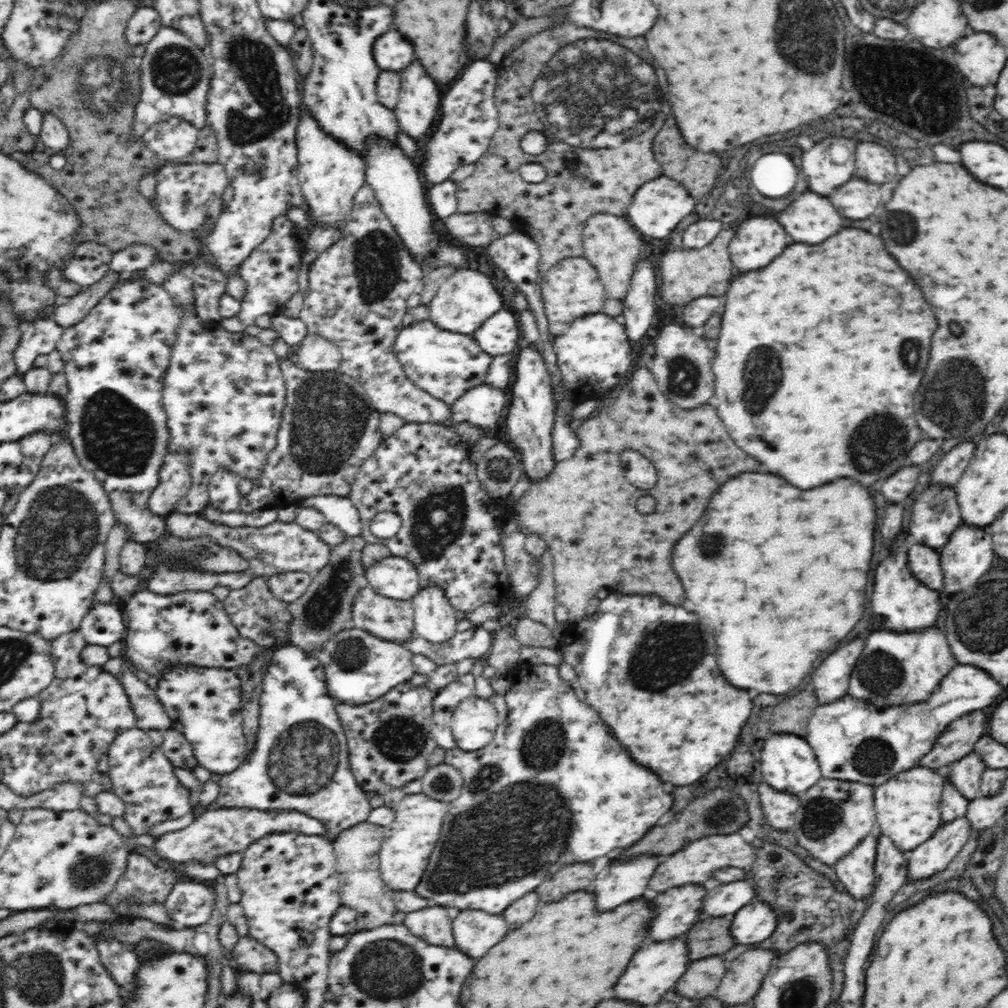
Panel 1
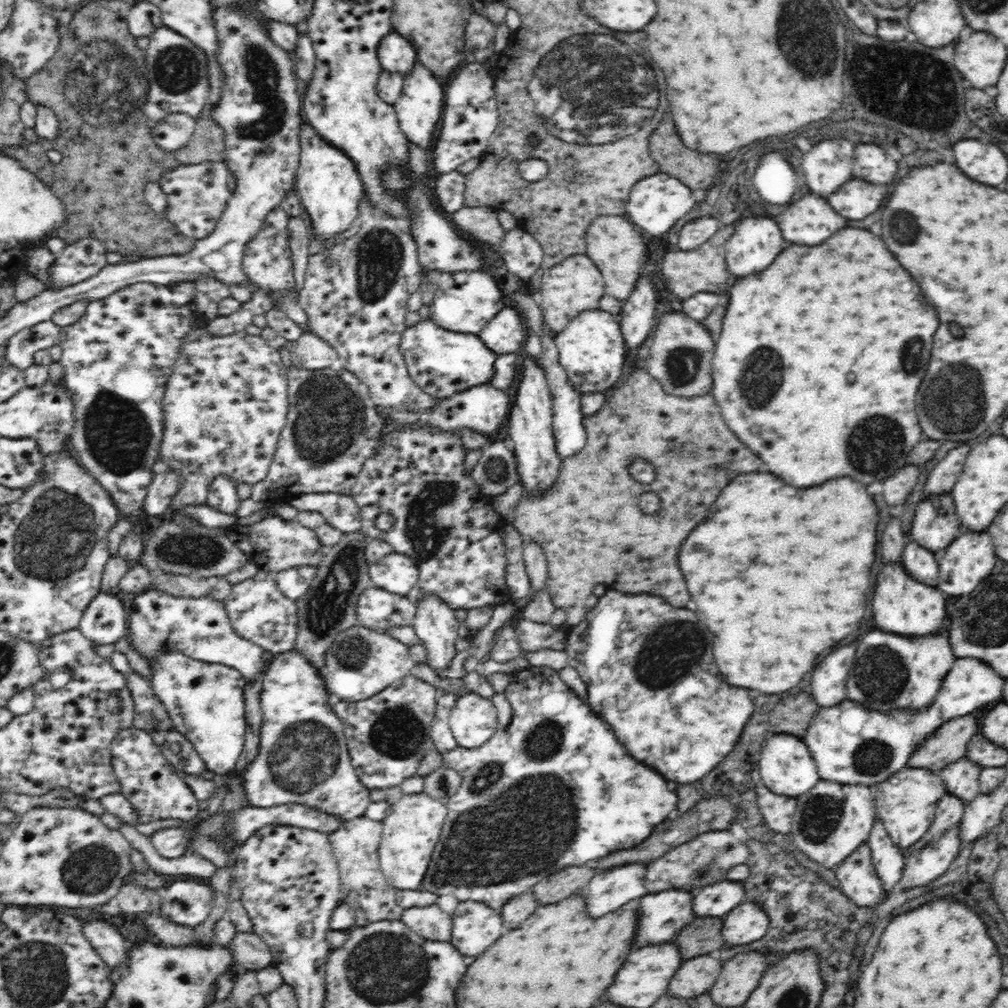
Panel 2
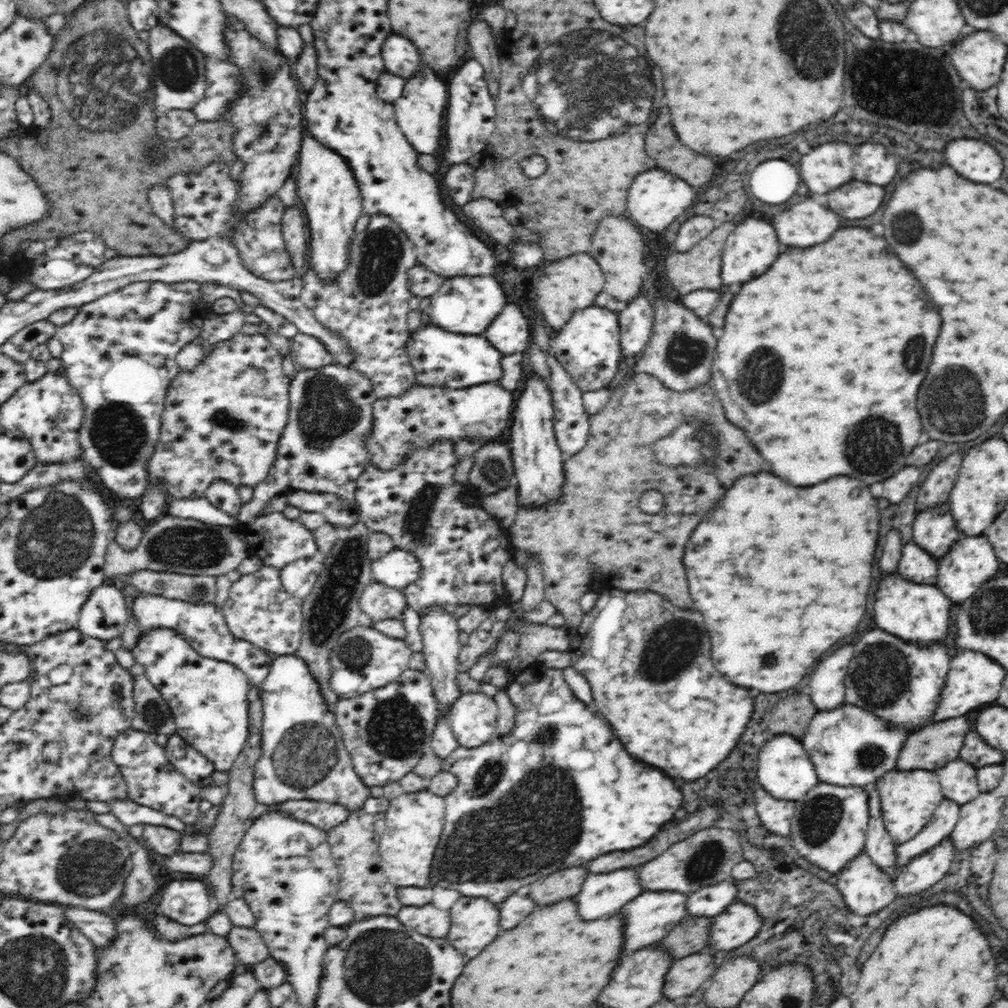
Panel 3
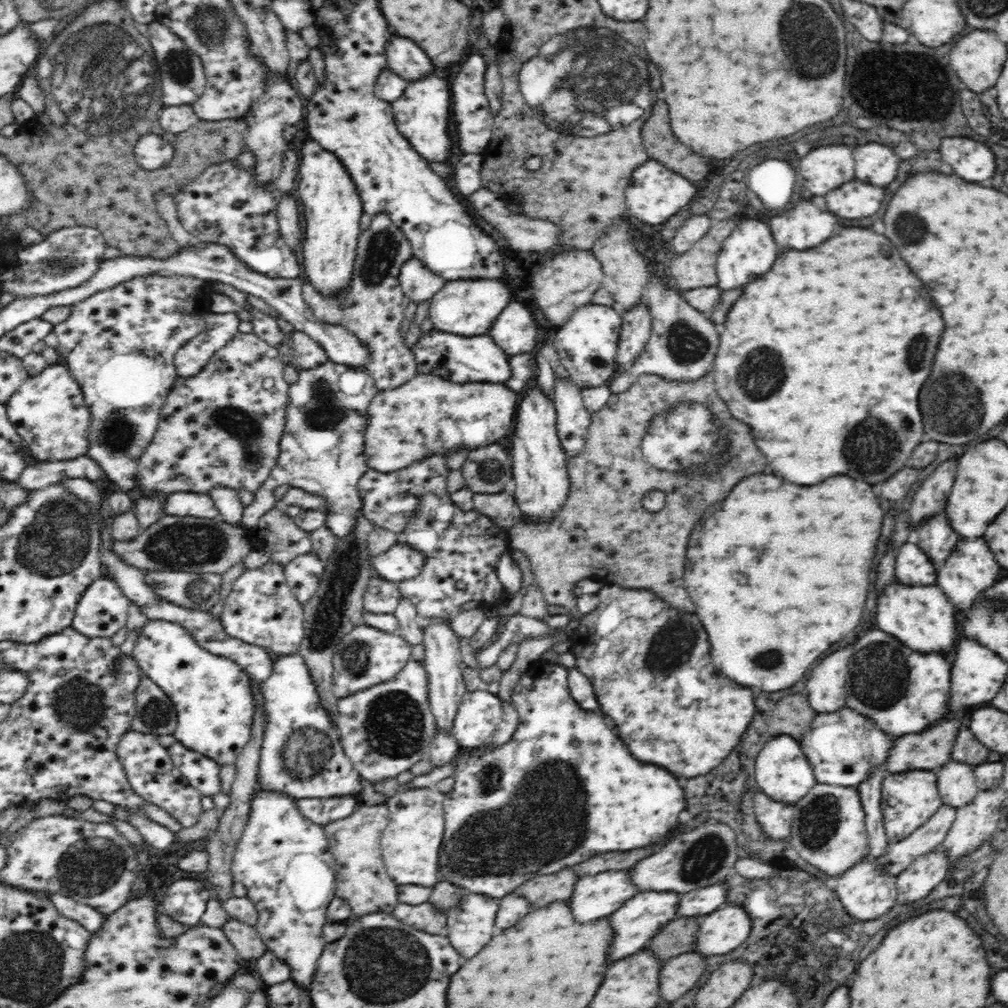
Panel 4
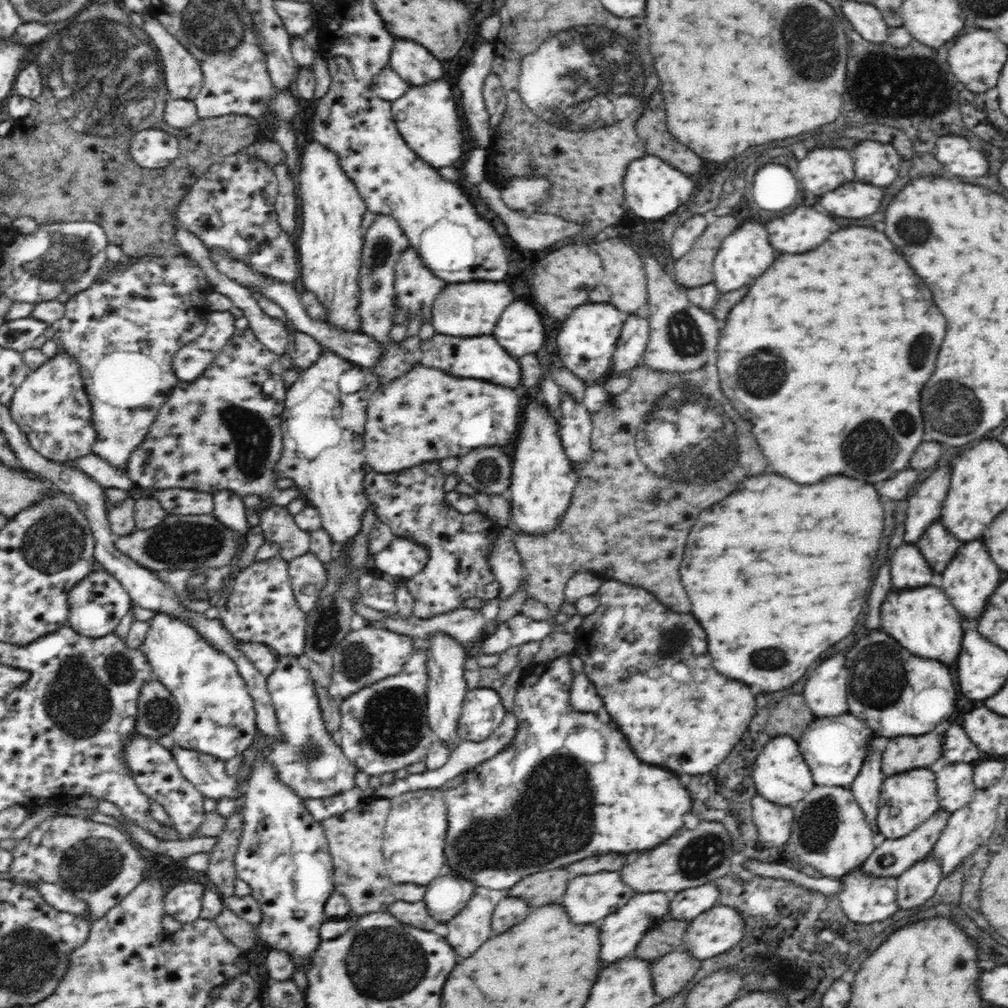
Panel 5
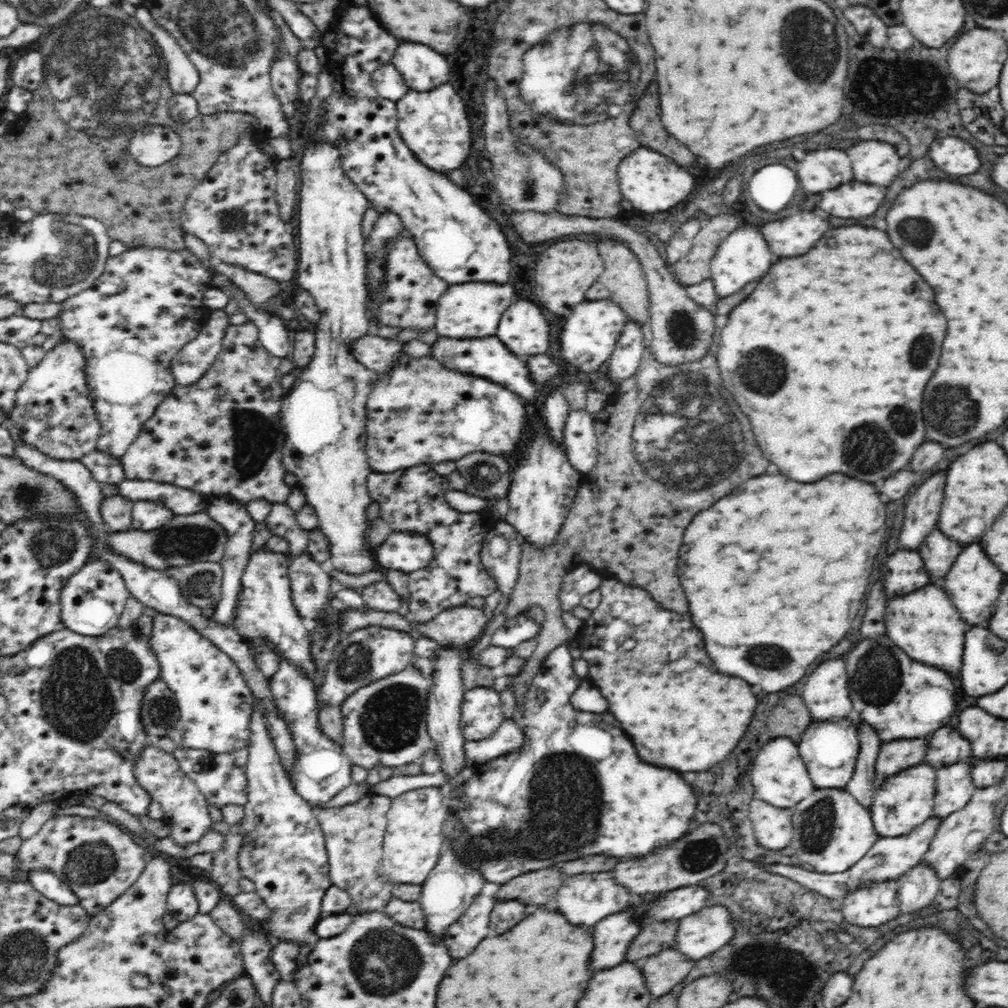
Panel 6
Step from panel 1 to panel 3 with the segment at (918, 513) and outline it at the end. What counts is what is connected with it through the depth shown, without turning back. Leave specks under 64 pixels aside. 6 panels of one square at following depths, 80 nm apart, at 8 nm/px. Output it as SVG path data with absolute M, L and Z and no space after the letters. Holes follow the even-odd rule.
M948 504L920 512L914 522L914 542L926 548L926 552L930 552L936 558L944 556L950 550L950 546L960 538Z

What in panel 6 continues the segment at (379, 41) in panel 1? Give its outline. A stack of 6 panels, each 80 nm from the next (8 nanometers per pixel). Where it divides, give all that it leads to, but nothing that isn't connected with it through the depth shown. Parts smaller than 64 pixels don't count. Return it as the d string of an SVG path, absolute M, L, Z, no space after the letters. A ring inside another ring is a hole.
M406 41L397 46L391 63L410 89L424 92L448 83L450 64L444 56L446 53L425 44Z

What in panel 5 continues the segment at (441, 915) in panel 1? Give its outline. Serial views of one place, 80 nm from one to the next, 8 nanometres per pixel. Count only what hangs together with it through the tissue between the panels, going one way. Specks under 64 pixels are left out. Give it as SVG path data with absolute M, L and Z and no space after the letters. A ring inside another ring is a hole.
M395 900L394 904L390 904L388 912L400 922L419 928L420 930L427 930L428 932L438 931L434 928L441 928L438 921L430 915L426 909L426 903L420 902L404 902L402 900Z

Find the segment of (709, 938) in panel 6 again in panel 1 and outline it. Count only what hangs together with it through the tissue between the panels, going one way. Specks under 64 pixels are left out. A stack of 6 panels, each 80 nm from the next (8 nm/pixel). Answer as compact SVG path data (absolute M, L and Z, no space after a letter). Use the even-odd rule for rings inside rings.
M758 901L746 904L732 916L730 935L736 944L760 945L769 939L778 926L776 911L770 905Z

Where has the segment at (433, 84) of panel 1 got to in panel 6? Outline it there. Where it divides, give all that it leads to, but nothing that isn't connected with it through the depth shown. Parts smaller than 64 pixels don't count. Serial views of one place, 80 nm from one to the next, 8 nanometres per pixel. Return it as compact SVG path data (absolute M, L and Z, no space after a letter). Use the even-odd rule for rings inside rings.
M444 83L429 91L418 92L412 89L395 101L397 108L397 131L406 146L416 155L416 158L428 168L445 174L448 170L456 168L465 170L466 158L472 150L472 120L466 111L466 104L458 96L456 88Z

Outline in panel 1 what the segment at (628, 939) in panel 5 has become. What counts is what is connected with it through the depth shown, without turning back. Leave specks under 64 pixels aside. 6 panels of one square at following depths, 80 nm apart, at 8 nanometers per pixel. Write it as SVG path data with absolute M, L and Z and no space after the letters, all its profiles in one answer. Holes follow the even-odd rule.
M692 883L658 894L652 900L656 916L650 926L650 938L656 942L682 938L692 925L704 917L702 900L706 896L706 888Z

